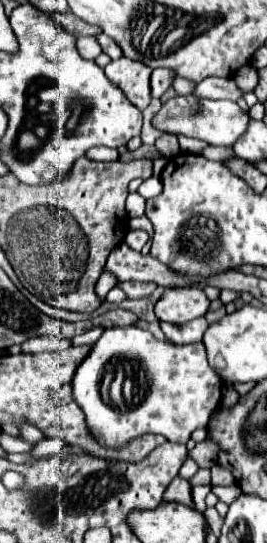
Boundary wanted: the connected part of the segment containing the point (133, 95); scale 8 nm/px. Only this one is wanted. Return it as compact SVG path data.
M121 57L117 61L111 61L105 67L105 75L113 85L117 85L123 91L123 95L139 111L143 111L149 105L149 101L151 101L151 87L149 87L151 69L147 65Z

